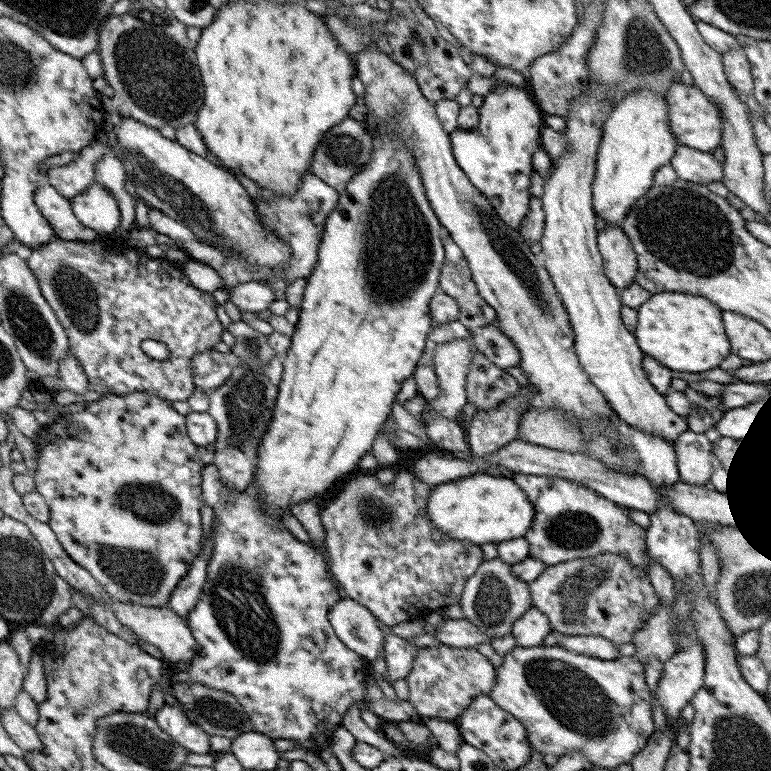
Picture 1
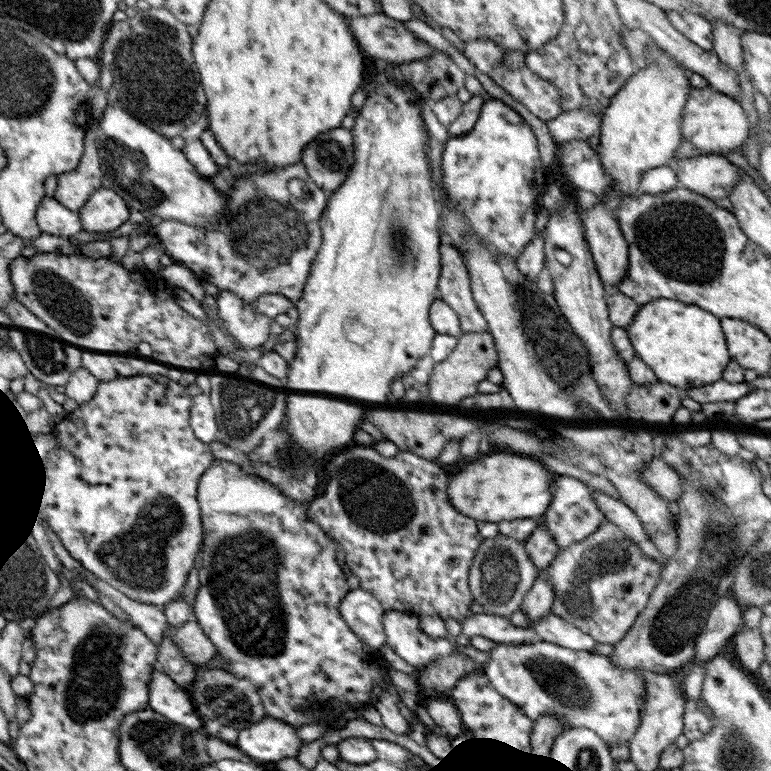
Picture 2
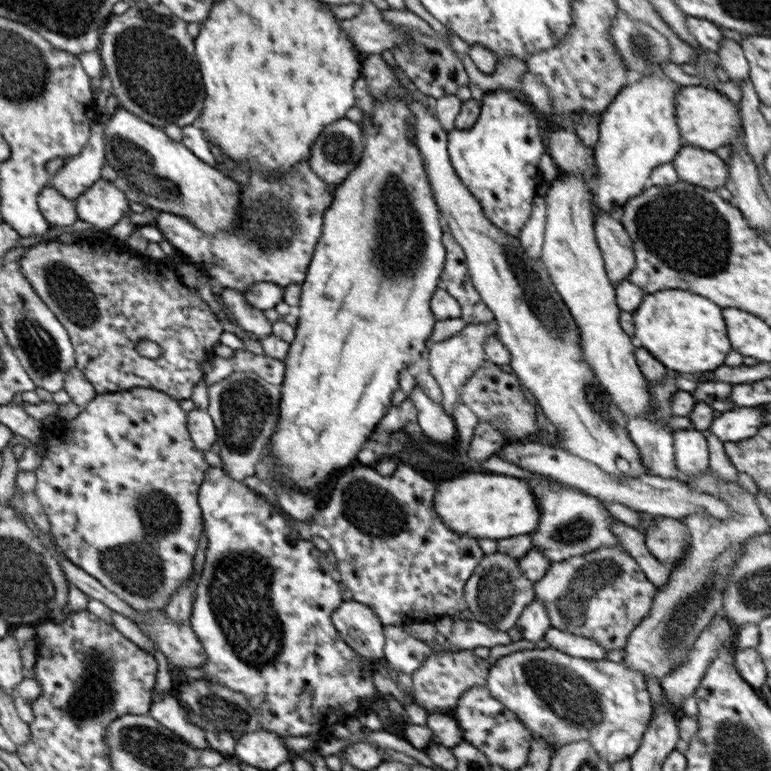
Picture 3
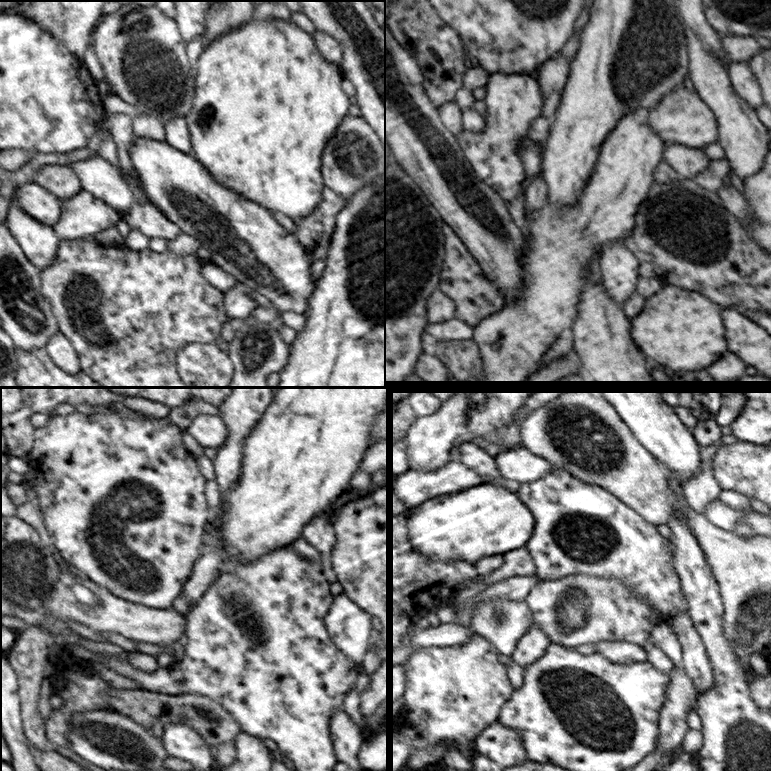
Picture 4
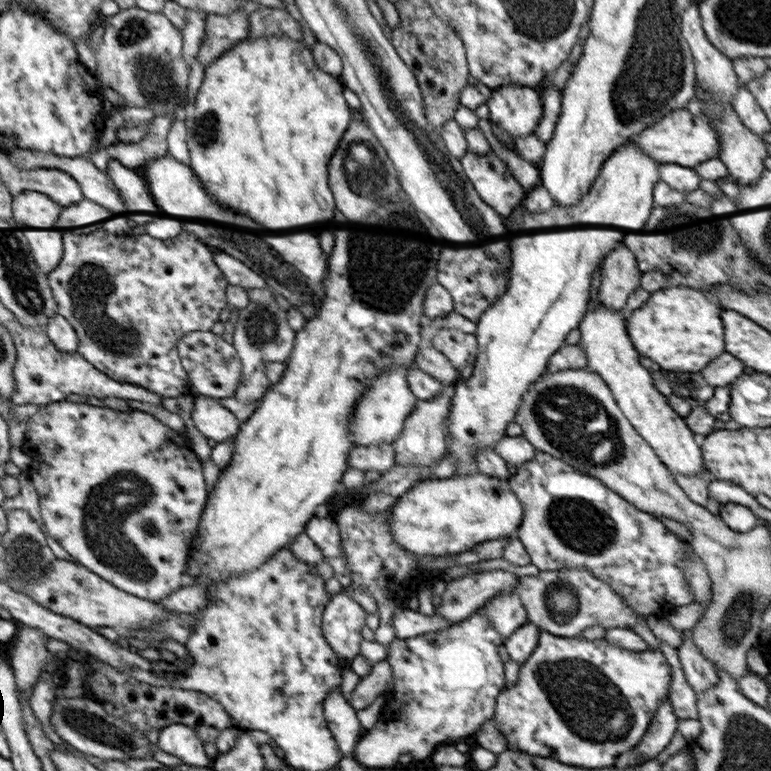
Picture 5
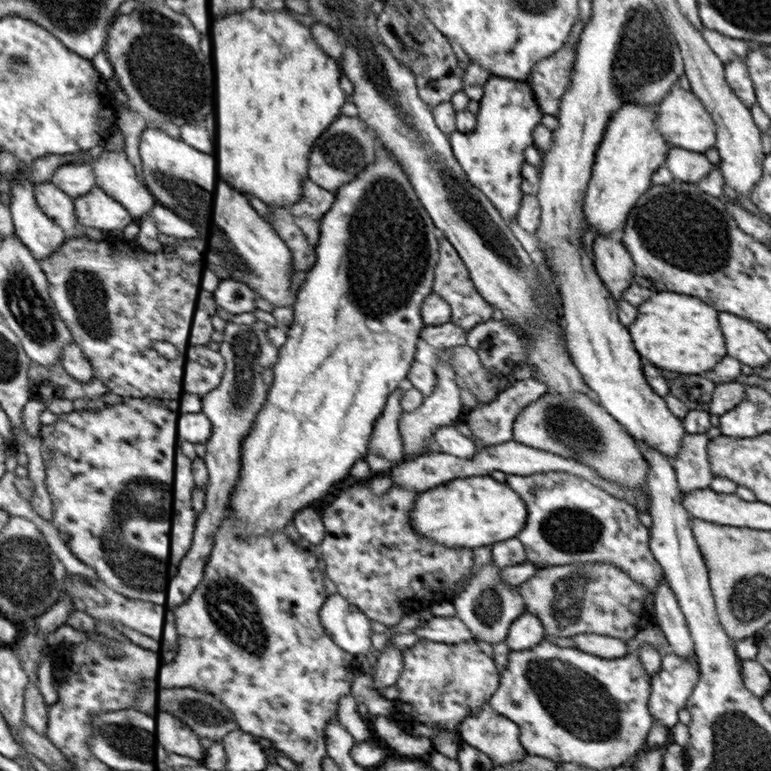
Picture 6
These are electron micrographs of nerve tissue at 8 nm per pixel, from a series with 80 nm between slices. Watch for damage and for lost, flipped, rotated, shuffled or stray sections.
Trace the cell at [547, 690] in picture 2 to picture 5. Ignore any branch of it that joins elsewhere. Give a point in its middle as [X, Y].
[578, 701]

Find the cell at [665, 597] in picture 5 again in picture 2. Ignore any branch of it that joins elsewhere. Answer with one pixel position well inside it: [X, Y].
[573, 515]

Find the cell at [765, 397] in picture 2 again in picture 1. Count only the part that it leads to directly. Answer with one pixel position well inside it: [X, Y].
[738, 394]

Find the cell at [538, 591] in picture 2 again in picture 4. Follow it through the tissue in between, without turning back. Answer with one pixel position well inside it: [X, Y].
[531, 646]

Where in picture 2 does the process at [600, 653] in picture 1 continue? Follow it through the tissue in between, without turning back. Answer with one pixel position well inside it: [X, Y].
[552, 629]

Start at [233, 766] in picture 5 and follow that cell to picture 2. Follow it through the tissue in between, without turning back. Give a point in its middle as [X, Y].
[271, 739]

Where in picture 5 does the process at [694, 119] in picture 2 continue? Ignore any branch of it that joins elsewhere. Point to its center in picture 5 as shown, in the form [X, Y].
[683, 139]

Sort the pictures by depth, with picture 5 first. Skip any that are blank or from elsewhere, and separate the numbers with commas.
5, 4, 6, 1, 3, 2

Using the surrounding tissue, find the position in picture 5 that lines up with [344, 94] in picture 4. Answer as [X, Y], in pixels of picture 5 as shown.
[346, 102]

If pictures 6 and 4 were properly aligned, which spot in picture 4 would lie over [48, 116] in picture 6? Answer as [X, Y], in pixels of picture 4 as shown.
[39, 117]

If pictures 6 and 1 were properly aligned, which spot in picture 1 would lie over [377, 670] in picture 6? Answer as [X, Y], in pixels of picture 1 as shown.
[382, 670]

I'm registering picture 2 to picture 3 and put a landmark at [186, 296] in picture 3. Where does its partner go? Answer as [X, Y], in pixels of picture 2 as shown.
[184, 307]

